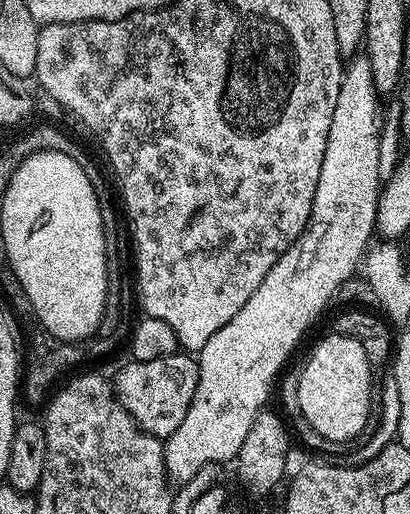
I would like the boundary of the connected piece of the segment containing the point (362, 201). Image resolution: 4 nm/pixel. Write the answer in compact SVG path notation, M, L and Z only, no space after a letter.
M357 55L351 58L347 62L342 87L338 91L338 104L334 107L334 115L330 119L330 135L326 135L326 155L322 155L322 175L318 177L318 191L314 193L314 207L310 211L308 226L304 228L299 239L280 256L278 263L274 263L274 267L270 267L266 279L262 279L262 283L258 283L258 291L254 291L254 295L250 295L250 299L246 299L242 311L238 311L238 315L234 315L234 319L230 319L230 323L226 323L226 327L222 327L222 331L214 331L214 335L210 335L210 343L206 343L206 347L198 350L200 370L198 371L198 387L194 391L194 399L186 411L186 419L182 419L182 424L178 426L178 431L174 431L164 441L164 462L168 468L168 476L173 482L179 483L192 478L206 463L220 465L225 463L224 461L230 460L231 457L232 460L239 458L242 443L246 443L246 435L250 435L250 427L254 427L254 419L267 406L264 404L267 403L268 396L272 393L272 384L275 383L280 368L287 363L288 356L295 351L296 344L304 337L304 332L323 315L324 308L331 303L332 296L339 291L340 285L346 284L351 279L352 272L359 265L361 268L370 248L370 242L373 240L371 237L374 237L376 233L376 204L382 188L382 173L380 177L380 101L382 101L382 95L376 89L374 71L370 67L367 56Z

